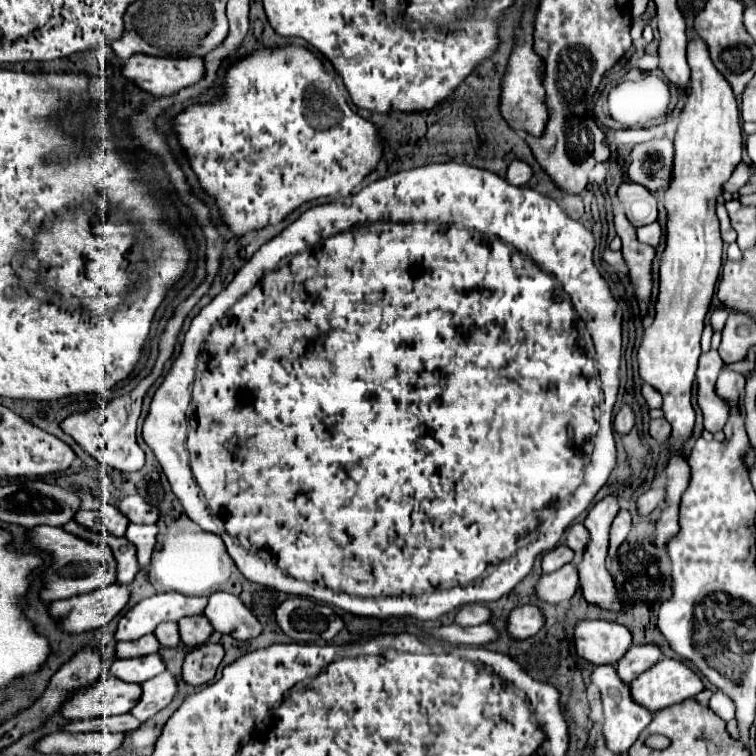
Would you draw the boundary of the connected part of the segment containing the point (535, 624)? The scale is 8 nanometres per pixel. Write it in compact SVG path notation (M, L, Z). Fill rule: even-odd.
M522 605L512 609L506 621L506 631L512 639L528 639L536 635L544 625L544 617L538 607L532 605Z

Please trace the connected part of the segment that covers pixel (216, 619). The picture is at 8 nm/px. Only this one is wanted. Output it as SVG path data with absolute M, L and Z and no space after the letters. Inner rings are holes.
M222 591L210 595L204 615L218 633L230 635L238 641L254 639L264 629L260 621L252 615L252 611L238 597Z

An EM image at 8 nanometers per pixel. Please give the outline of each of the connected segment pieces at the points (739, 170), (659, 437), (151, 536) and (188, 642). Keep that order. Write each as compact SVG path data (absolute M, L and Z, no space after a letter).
M738 163L738 167L736 167L736 171L732 173L732 177L726 181L726 185L724 185L724 191L726 193L736 193L742 188L748 181L750 176L750 169L748 169L748 165L746 163Z
M650 419L650 427L648 427L650 437L654 437L656 441L664 443L670 437L670 425L664 419Z
M130 523L126 529L124 537L136 547L136 559L138 559L140 571L148 571L150 555L152 555L154 543L156 543L156 533L158 533L156 525L134 525L134 523Z
M184 617L178 621L178 631L180 631L180 641L186 647L198 647L200 643L206 643L210 633L214 631L206 617Z

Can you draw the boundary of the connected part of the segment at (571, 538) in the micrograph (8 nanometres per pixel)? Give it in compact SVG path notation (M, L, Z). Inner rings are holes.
M574 523L574 525L568 529L568 533L566 533L566 545L576 553L576 557L582 555L586 541L588 541L588 531L586 531L586 527L584 527L582 523Z

